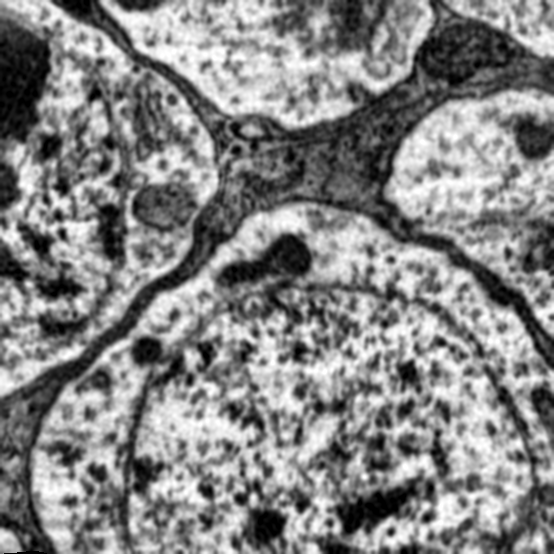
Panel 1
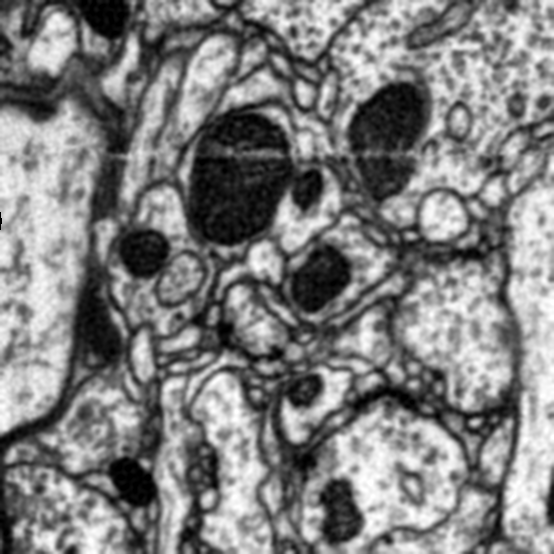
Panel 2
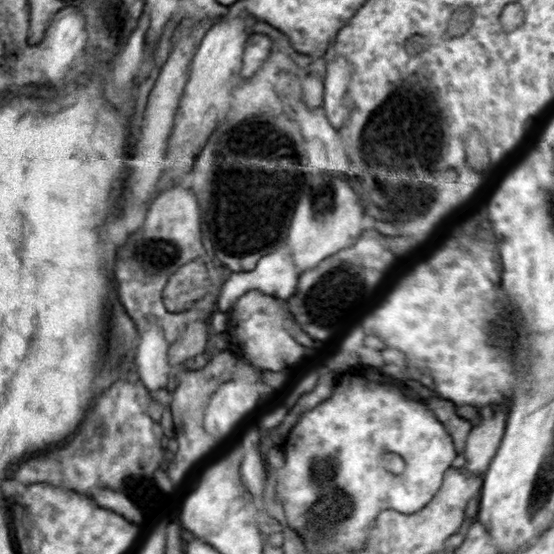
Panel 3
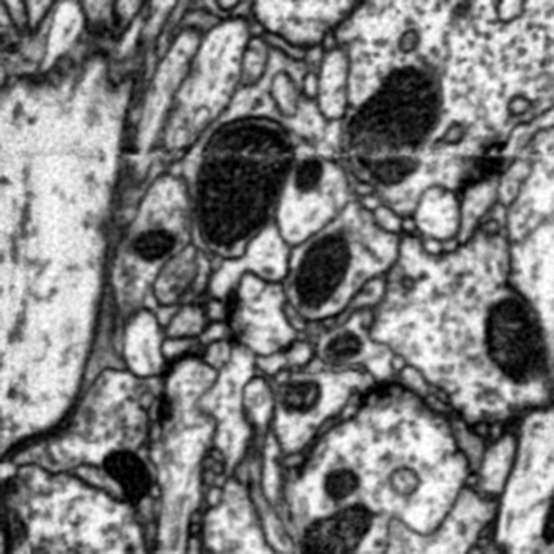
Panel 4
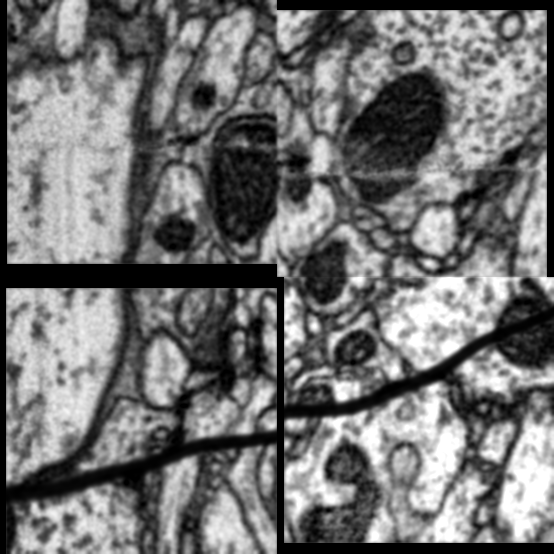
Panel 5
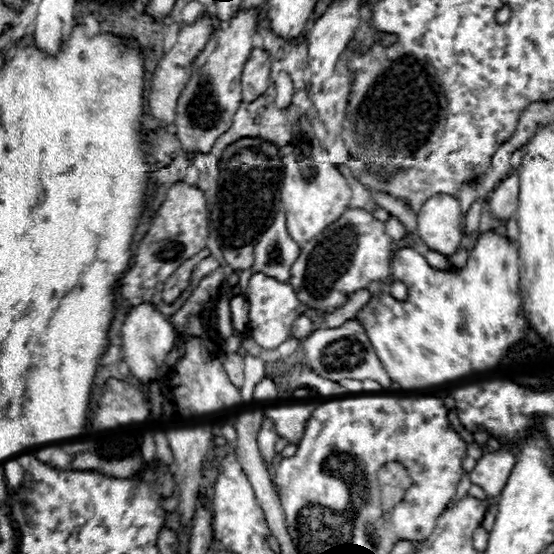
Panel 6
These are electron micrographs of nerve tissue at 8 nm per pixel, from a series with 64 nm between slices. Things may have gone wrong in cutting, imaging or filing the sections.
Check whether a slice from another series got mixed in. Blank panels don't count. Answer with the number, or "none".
1

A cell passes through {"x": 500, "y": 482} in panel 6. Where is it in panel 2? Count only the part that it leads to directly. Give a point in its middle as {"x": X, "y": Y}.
{"x": 497, "y": 448}

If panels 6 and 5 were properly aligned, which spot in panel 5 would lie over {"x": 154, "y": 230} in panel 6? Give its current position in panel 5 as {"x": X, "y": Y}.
{"x": 158, "y": 207}

